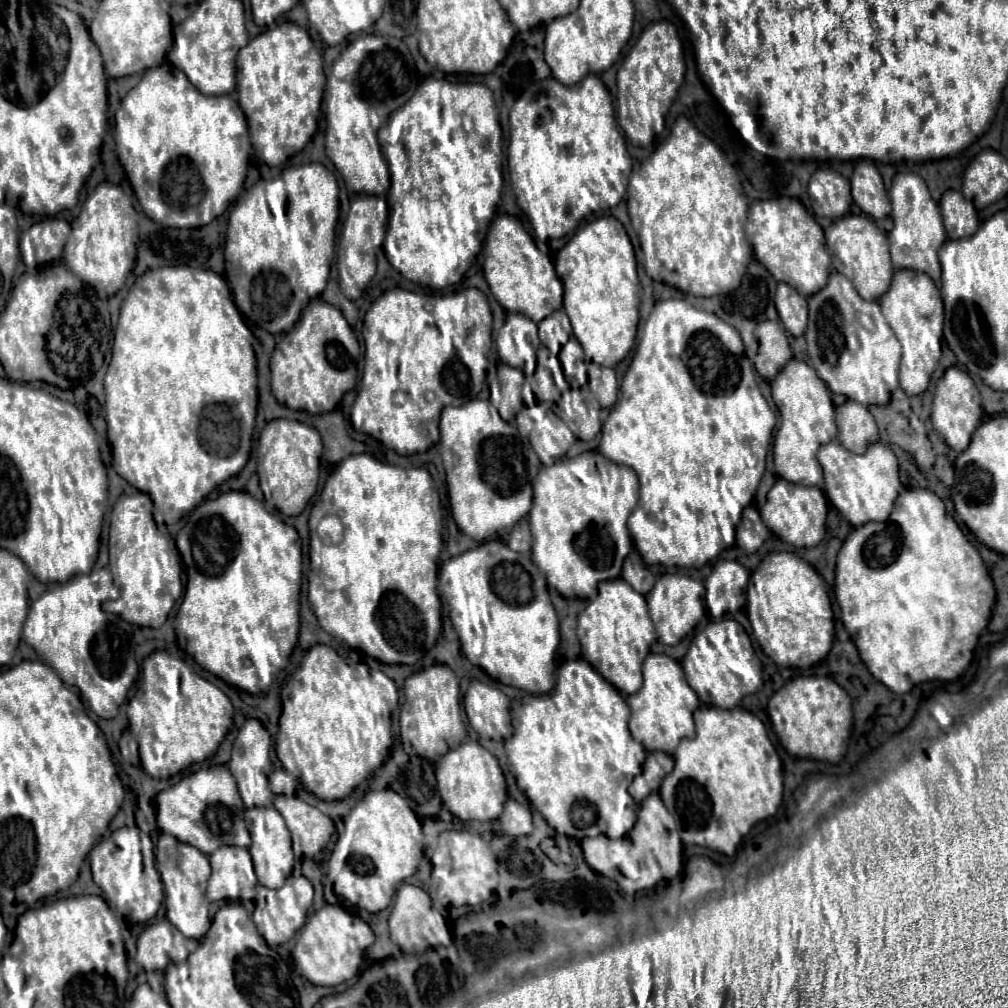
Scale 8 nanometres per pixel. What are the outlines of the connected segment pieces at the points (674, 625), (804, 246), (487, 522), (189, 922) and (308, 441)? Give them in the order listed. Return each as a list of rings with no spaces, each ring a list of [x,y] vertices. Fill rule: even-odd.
[[[664,575],[656,581],[654,589],[646,595],[650,617],[654,621],[658,641],[666,645],[680,643],[704,617],[704,585],[684,575]]]
[[[778,197],[752,203],[748,211],[746,237],[754,247],[756,259],[772,273],[776,281],[788,283],[804,297],[814,295],[826,285],[830,275],[830,255],[826,249],[824,231],[800,201],[792,197]]]
[[[468,401],[460,407],[446,407],[440,419],[440,455],[444,461],[448,497],[452,507],[452,517],[456,525],[476,541],[484,541],[490,535],[512,527],[520,521],[532,505],[532,479],[540,469],[540,461],[530,447],[528,439],[518,433],[518,429],[506,423],[490,401]]]
[[[160,835],[156,849],[156,867],[164,883],[168,921],[190,939],[204,937],[204,933],[210,927],[210,913],[208,913],[210,901],[206,897],[206,883],[210,879],[208,857],[202,851],[178,841],[172,835]]]
[[[274,419],[262,429],[258,441],[257,476],[268,511],[278,511],[284,515],[300,515],[304,511],[318,487],[320,455],[322,439],[310,425],[292,419]]]

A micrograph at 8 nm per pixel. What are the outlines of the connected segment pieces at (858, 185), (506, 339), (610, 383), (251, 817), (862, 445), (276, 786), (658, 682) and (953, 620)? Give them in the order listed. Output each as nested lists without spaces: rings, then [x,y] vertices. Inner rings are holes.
[[[858,161],[850,177],[854,203],[874,219],[890,215],[890,199],[884,189],[882,177],[872,161]]]
[[[510,313],[504,327],[498,331],[496,347],[501,363],[520,367],[525,375],[533,375],[536,369],[536,349],[538,341],[538,326],[526,315]]]
[[[588,363],[588,381],[590,391],[598,399],[600,407],[612,407],[618,399],[618,379],[614,369]]]
[[[274,807],[246,809],[244,823],[252,835],[252,845],[248,849],[250,849],[250,855],[254,861],[254,871],[256,871],[258,883],[264,887],[270,887],[270,889],[280,889],[284,885],[286,877],[292,873],[292,865],[294,865],[291,835],[282,815]]]
[[[846,401],[836,407],[838,441],[852,453],[864,453],[870,443],[878,441],[878,427],[866,405]]]
[[[278,769],[270,775],[270,791],[276,795],[292,797],[296,793],[296,777],[284,769]]]
[[[650,653],[642,665],[644,685],[638,693],[628,695],[630,705],[630,733],[644,745],[646,751],[664,751],[672,755],[684,737],[694,737],[694,719],[692,713],[698,707],[698,695],[686,685],[684,671],[678,661],[668,655]]]
[[[928,489],[904,490],[896,499],[894,509],[890,515],[890,521],[862,525],[862,527],[856,527],[848,535],[848,539],[842,545],[842,549],[838,551],[834,590],[840,609],[842,609],[842,623],[844,623],[846,631],[850,633],[854,645],[858,647],[858,653],[860,653],[862,661],[866,663],[870,673],[894,693],[908,693],[916,683],[922,683],[922,681],[928,681],[928,679],[944,679],[944,681],[958,679],[972,661],[972,653],[974,653],[974,647],[978,643],[976,637],[988,625],[990,611],[992,611],[992,605],[996,601],[994,583],[992,583],[992,579],[988,575],[988,569],[984,567],[984,561],[982,561],[978,549],[962,535],[960,527],[956,525],[956,521],[948,515],[948,511],[944,507],[944,501],[936,493],[932,493]]]

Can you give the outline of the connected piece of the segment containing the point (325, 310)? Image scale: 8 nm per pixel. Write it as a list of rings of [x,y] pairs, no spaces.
[[[312,299],[302,311],[302,317],[292,331],[282,335],[270,357],[272,393],[290,407],[308,413],[332,411],[342,395],[356,385],[356,359],[360,355],[358,339],[354,337],[344,315],[322,299]]]

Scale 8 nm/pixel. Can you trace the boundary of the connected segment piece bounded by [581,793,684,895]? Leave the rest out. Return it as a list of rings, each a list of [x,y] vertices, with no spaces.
[[[652,793],[642,801],[637,817],[632,831],[620,839],[598,835],[594,839],[586,837],[581,840],[586,863],[596,873],[616,881],[623,893],[628,895],[634,895],[644,888],[653,888],[658,881],[674,879],[683,871],[684,866],[683,845],[674,825],[674,817],[666,813],[658,793]]]

